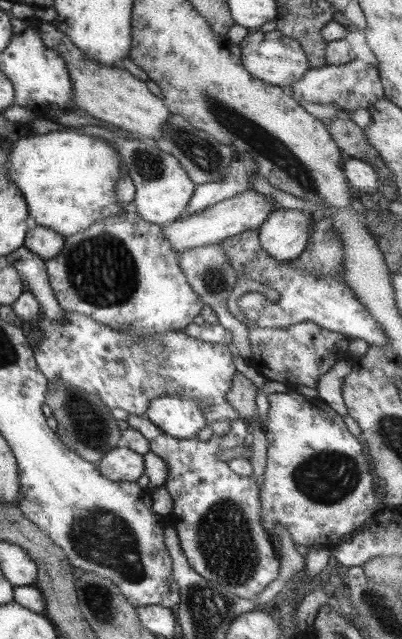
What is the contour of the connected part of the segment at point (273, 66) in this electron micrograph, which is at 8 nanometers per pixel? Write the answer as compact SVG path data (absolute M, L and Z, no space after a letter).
M279 30L269 33L255 31L245 36L239 44L242 64L245 69L257 79L288 89L291 84L298 82L311 69L311 63L305 51L296 39L283 35Z

